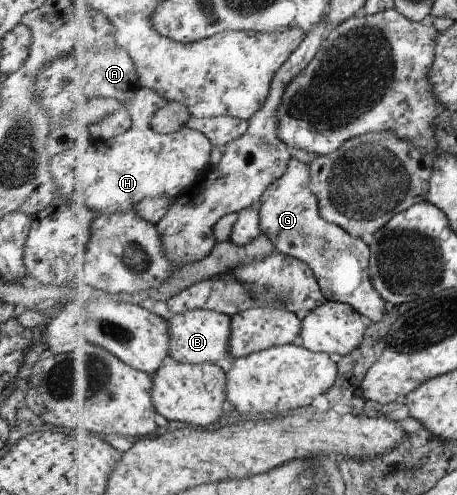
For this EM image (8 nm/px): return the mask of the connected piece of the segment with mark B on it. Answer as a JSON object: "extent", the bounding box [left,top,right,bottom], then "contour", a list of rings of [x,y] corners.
{"extent":[169,309,234,365],"contour":[[[195,309],[180,312],[169,319],[171,323],[172,339],[170,342],[170,356],[180,363],[194,365],[214,364],[219,360],[230,360],[234,357],[230,351],[232,335],[232,316],[211,309]]]}

